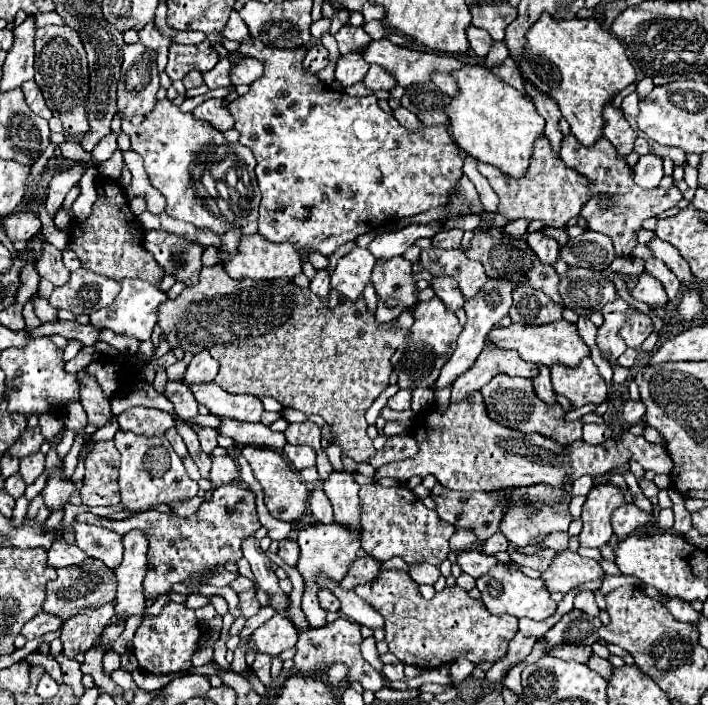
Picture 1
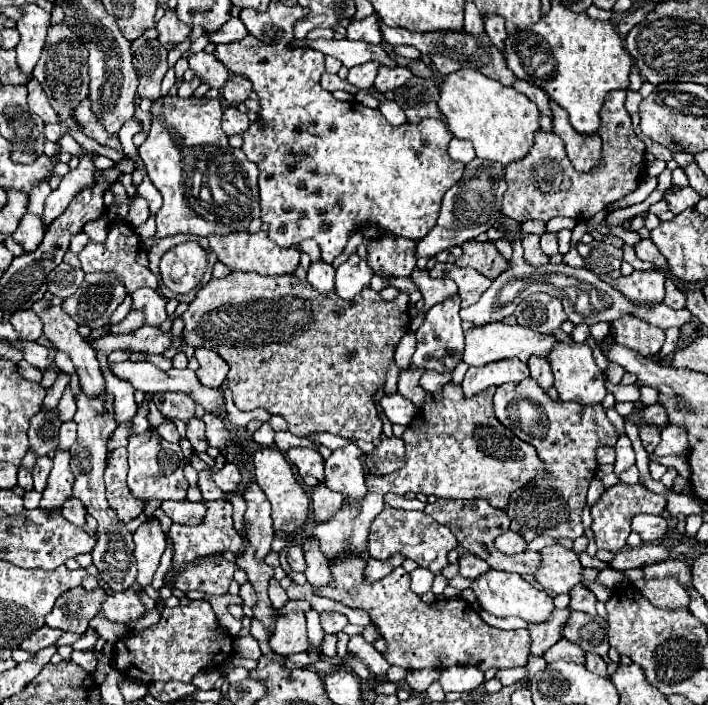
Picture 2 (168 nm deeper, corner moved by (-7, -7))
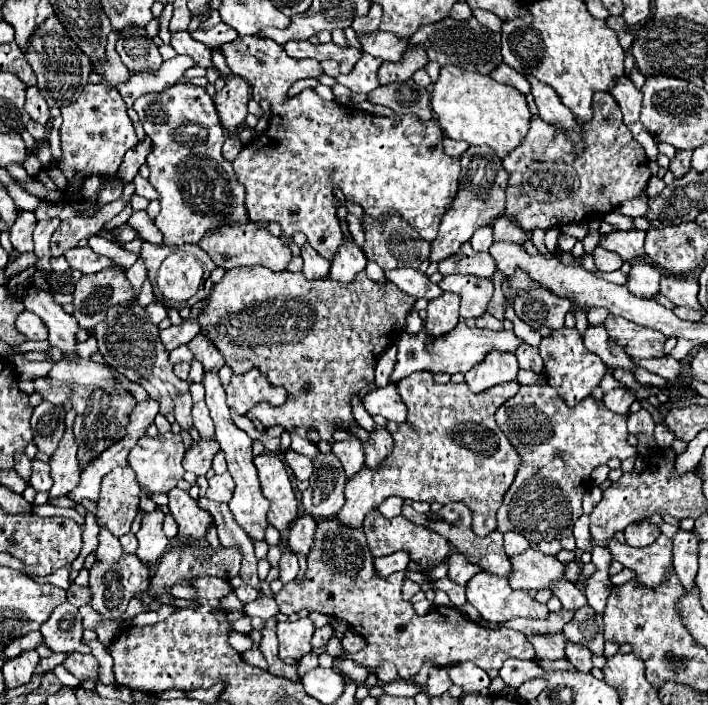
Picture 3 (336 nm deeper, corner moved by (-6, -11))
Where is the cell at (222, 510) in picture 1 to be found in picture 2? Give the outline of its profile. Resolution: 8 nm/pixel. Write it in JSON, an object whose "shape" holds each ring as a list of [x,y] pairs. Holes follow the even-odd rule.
{"shape":[[[206,501],[204,503],[206,507],[206,515],[204,515],[204,521],[196,527],[186,527],[186,525],[172,525],[170,527],[170,533],[168,537],[172,539],[174,543],[174,571],[168,571],[166,573],[166,583],[172,583],[174,581],[174,573],[178,573],[178,569],[182,569],[186,563],[198,559],[198,557],[206,557],[206,555],[214,555],[214,553],[222,553],[222,551],[232,551],[236,555],[242,553],[244,549],[244,543],[246,539],[232,527],[232,505],[226,503],[226,501]]]}

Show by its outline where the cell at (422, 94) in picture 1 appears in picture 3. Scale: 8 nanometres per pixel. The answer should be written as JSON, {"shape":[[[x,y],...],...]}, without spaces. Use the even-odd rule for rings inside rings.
{"shape":[[[413,79],[383,85],[369,93],[371,103],[387,105],[397,113],[417,115],[421,121],[429,121],[433,117],[429,99],[431,99],[429,91],[425,87],[419,87]]]}

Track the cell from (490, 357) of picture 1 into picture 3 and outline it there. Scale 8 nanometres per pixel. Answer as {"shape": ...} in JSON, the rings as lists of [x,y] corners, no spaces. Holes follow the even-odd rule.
{"shape":[[[491,351],[491,355],[487,355],[487,359],[479,363],[479,367],[465,373],[465,381],[473,393],[481,393],[499,383],[515,381],[517,371],[519,371],[519,363],[513,355]]]}

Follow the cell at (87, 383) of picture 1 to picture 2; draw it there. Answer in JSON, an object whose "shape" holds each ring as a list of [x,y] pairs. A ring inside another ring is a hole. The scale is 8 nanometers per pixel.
{"shape":[[[40,299],[32,305],[34,313],[42,319],[44,323],[44,335],[54,343],[54,347],[58,351],[66,351],[74,363],[74,369],[76,369],[76,375],[80,379],[80,385],[84,387],[84,391],[88,391],[88,395],[102,395],[102,391],[106,391],[104,387],[104,377],[102,377],[102,371],[100,371],[100,365],[96,361],[96,351],[90,347],[90,343],[86,339],[80,337],[78,333],[78,325],[76,321],[70,319],[70,315],[66,315],[62,311],[62,307],[54,307],[50,301],[46,299]]]}

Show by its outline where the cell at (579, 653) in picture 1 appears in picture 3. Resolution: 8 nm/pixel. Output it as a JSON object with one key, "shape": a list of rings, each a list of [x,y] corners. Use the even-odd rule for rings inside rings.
{"shape":[[[563,633],[559,635],[531,635],[527,637],[529,643],[537,651],[537,659],[547,659],[547,661],[557,661],[557,659],[567,659],[565,657],[565,645],[567,639]]]}

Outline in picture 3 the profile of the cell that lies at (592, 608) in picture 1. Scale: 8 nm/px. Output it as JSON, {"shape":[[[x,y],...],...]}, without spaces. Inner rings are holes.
{"shape":[[[563,581],[563,583],[555,583],[553,587],[553,595],[559,597],[559,601],[563,603],[565,609],[571,609],[571,611],[577,611],[581,607],[587,605],[587,597],[581,589],[577,589],[573,583],[569,581]]]}

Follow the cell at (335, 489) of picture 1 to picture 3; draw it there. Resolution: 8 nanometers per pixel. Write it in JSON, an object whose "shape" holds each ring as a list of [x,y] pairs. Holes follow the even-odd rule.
{"shape":[[[357,437],[347,439],[347,441],[335,441],[333,443],[333,453],[341,461],[347,479],[353,477],[357,471],[361,471],[363,465],[365,465],[363,443]]]}

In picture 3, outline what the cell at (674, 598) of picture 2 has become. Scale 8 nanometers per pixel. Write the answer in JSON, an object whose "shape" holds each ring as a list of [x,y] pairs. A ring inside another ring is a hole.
{"shape":[[[665,535],[643,549],[633,549],[613,539],[609,551],[615,561],[637,573],[637,581],[643,587],[657,589],[669,579],[669,573],[673,573],[673,541]]]}

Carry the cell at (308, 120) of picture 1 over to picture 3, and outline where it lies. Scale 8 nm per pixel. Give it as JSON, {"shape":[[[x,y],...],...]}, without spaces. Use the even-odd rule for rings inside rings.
{"shape":[[[257,35],[237,37],[235,41],[221,45],[221,53],[231,73],[243,77],[251,85],[253,99],[265,99],[271,103],[271,119],[267,129],[247,143],[233,161],[237,179],[247,189],[247,213],[253,223],[275,221],[281,225],[287,239],[301,231],[321,257],[333,259],[343,243],[343,231],[335,207],[339,201],[335,197],[335,189],[339,189],[343,191],[347,203],[361,205],[373,219],[383,221],[389,215],[399,215],[411,223],[425,241],[433,241],[437,237],[441,215],[455,199],[455,191],[459,187],[459,159],[445,155],[443,131],[437,121],[431,119],[423,125],[415,115],[369,115],[341,103],[327,103],[313,89],[305,89],[295,97],[287,97],[287,91],[295,81],[321,77],[323,69],[315,59],[289,57],[287,51],[273,39],[259,39]]]}

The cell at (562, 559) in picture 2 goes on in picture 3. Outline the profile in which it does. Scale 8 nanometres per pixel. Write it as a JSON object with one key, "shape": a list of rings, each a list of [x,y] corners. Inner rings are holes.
{"shape":[[[527,549],[511,557],[513,573],[509,583],[513,589],[525,591],[541,591],[551,589],[555,581],[565,579],[565,563],[561,563],[553,555],[545,555],[539,549]]]}

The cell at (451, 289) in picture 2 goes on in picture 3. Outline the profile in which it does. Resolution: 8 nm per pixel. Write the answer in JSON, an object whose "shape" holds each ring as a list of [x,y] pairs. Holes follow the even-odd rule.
{"shape":[[[399,267],[399,269],[389,271],[389,273],[385,273],[385,275],[387,275],[387,279],[391,279],[399,289],[403,289],[405,293],[409,293],[409,295],[415,297],[415,299],[423,297],[423,299],[431,301],[431,299],[437,299],[437,297],[443,295],[441,287],[439,287],[437,283],[431,283],[431,281],[429,281],[421,271],[417,271],[417,269]]]}

